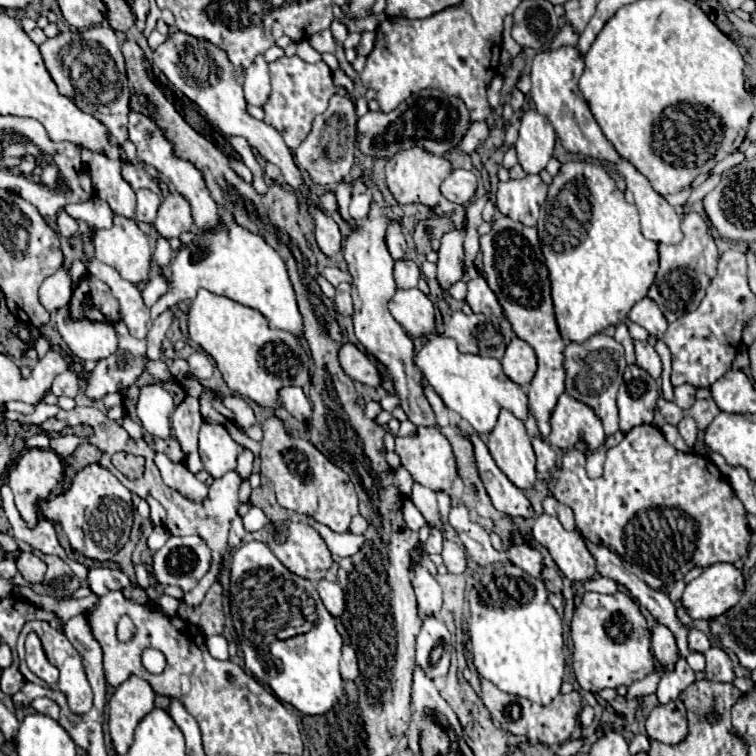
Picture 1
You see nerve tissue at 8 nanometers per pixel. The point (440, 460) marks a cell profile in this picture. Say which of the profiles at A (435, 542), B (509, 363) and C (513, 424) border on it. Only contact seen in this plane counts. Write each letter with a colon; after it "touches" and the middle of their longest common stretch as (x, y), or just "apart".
A: apart
B: apart
C: apart

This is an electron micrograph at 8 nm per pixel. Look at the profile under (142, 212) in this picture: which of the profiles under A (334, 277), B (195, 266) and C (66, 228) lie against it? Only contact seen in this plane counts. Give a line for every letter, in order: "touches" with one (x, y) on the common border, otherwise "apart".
A: apart
B: apart
C: apart

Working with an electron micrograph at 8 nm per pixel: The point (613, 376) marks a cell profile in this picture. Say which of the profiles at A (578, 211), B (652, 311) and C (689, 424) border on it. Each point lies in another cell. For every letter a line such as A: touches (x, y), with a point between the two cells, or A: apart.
A: touches (587, 338)
B: apart
C: apart

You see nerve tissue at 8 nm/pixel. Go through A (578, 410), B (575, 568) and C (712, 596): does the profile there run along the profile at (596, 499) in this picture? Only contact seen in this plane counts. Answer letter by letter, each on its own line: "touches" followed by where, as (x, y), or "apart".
A: touches (569, 448)
B: touches (580, 534)
C: touches (723, 562)

